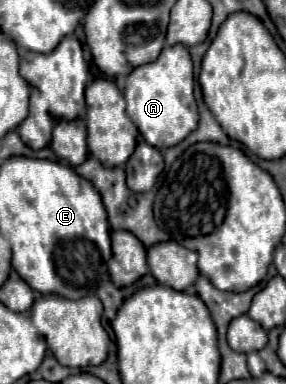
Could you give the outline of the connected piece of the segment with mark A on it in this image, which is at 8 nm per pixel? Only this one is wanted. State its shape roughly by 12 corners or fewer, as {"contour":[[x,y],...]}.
{"contour":[[187,47],[125,81],[127,115],[159,151],[197,129]]}

